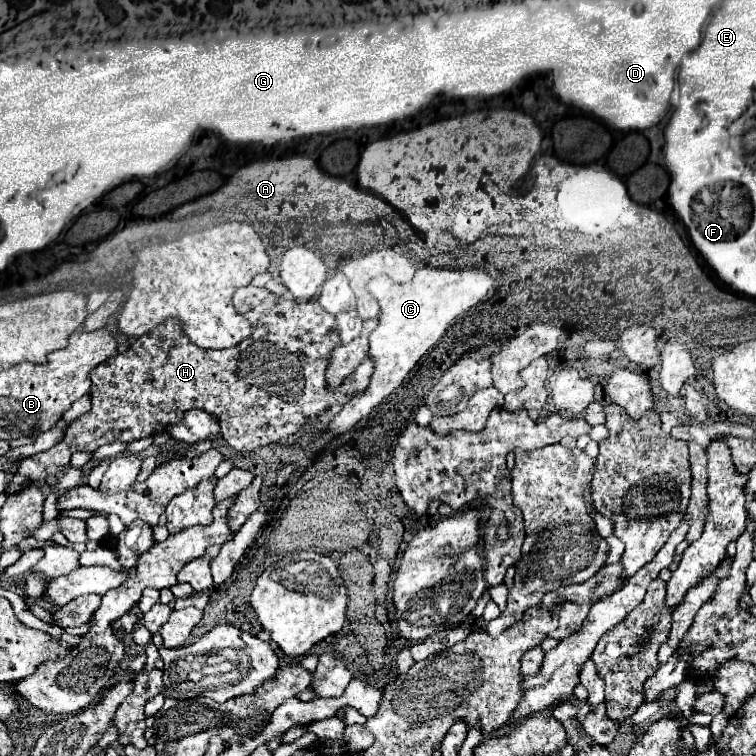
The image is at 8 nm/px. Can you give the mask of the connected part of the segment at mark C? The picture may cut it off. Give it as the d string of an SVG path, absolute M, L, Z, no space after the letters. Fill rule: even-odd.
M424 267L416 271L410 283L394 283L388 277L378 277L374 281L374 295L380 303L380 323L370 335L370 357L376 363L376 371L364 395L350 399L342 411L330 421L328 433L342 435L352 429L362 417L366 417L378 403L382 403L412 371L412 367L424 357L424 353L434 347L448 327L460 315L440 315L440 311L472 309L488 299L494 291L496 279L482 269L448 269L448 267ZM438 311L438 313L434 313Z

